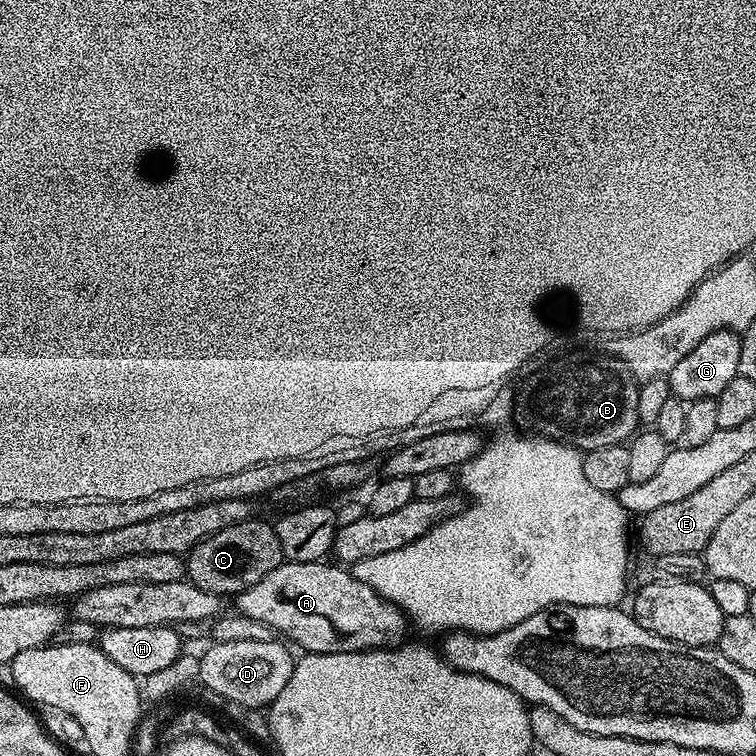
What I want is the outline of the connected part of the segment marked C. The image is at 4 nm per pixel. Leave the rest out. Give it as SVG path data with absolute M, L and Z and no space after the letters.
M260 519L238 522L238 526L218 530L218 534L210 534L210 538L198 542L186 556L187 579L221 598L235 597L236 593L254 586L254 582L262 582L270 570L285 563L285 558L275 527Z

